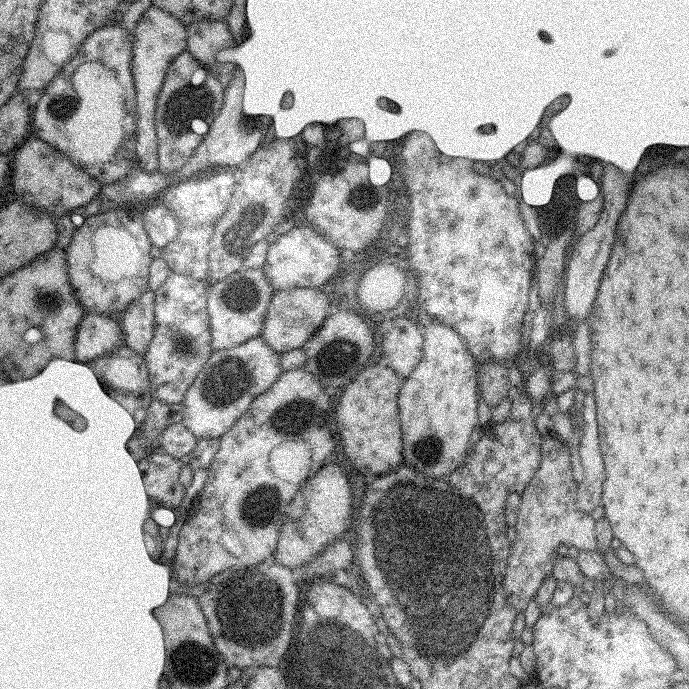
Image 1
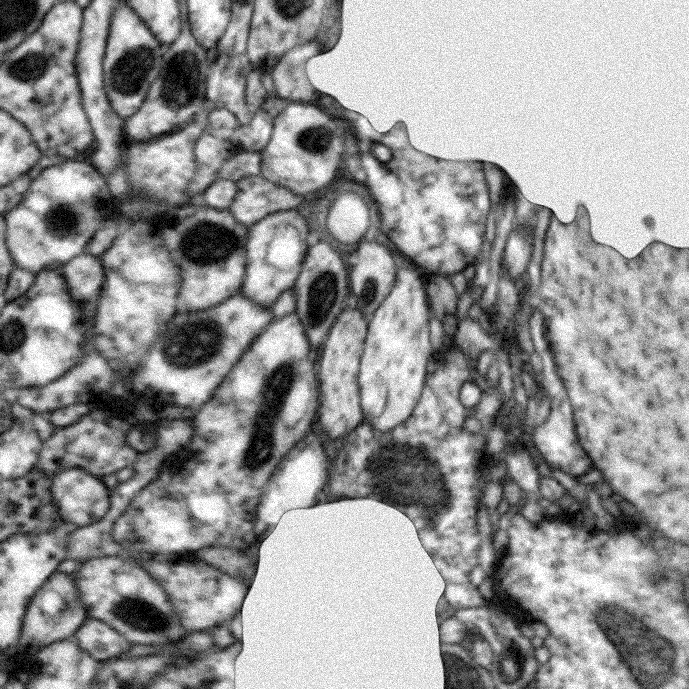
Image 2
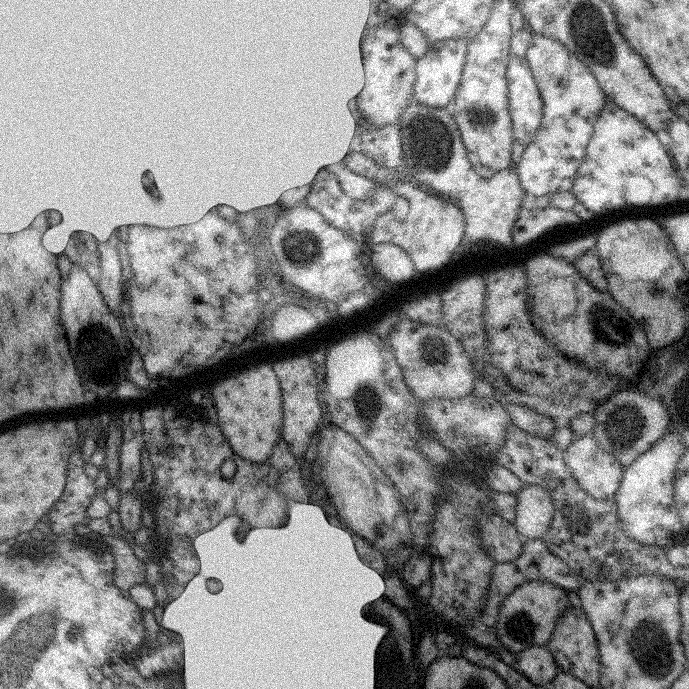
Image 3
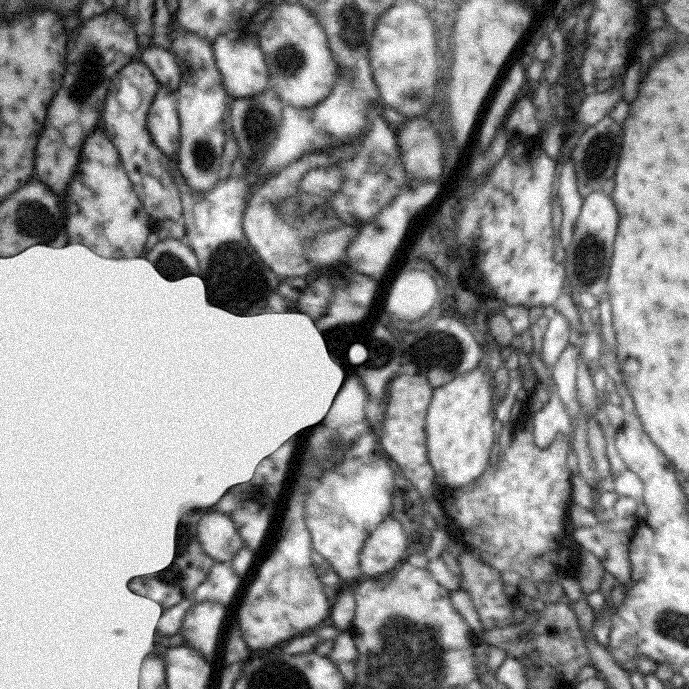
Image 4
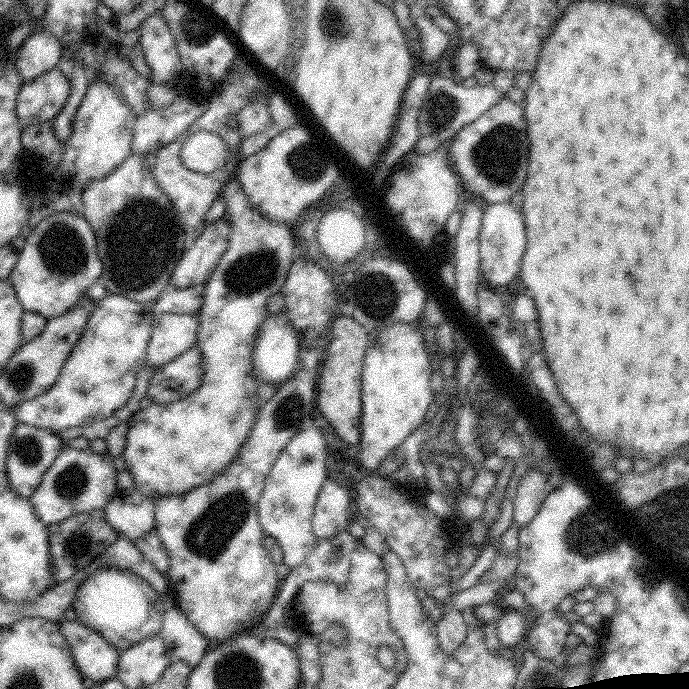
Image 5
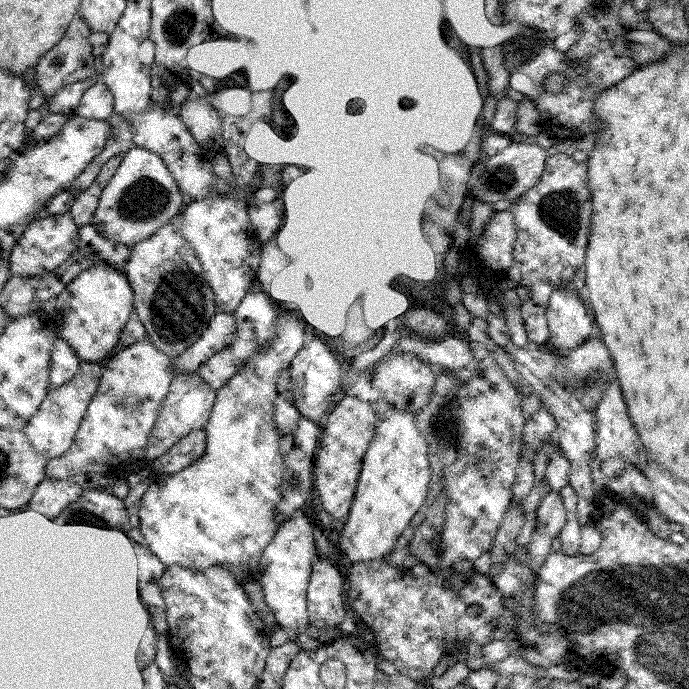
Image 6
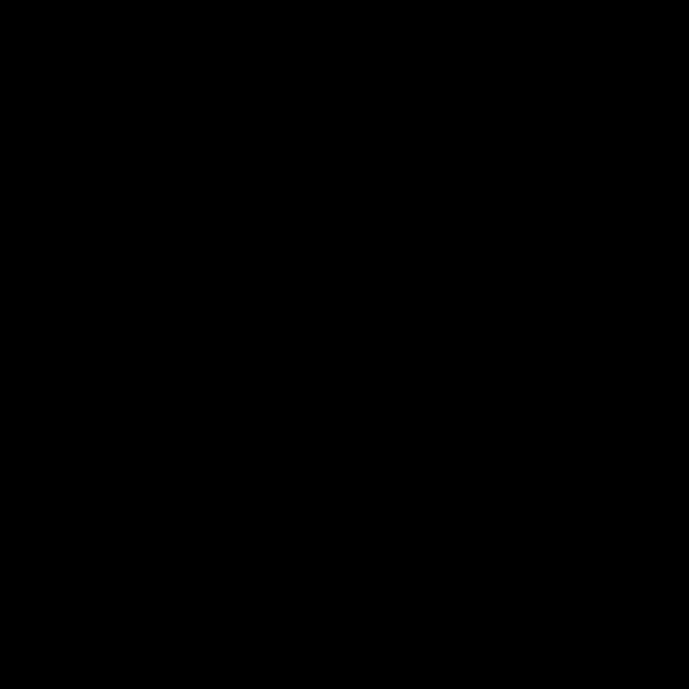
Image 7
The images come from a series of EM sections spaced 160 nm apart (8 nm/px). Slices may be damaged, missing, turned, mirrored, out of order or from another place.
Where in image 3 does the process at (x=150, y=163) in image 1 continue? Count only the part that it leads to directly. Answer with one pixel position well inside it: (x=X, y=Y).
(x=523, y=97)

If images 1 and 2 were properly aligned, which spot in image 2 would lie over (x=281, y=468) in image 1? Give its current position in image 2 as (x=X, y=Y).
(x=268, y=437)

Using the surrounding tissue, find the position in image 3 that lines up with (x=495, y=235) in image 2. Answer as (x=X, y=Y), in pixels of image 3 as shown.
(x=130, y=353)

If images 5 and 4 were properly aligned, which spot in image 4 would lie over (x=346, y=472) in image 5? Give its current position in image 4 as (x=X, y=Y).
(x=406, y=515)

